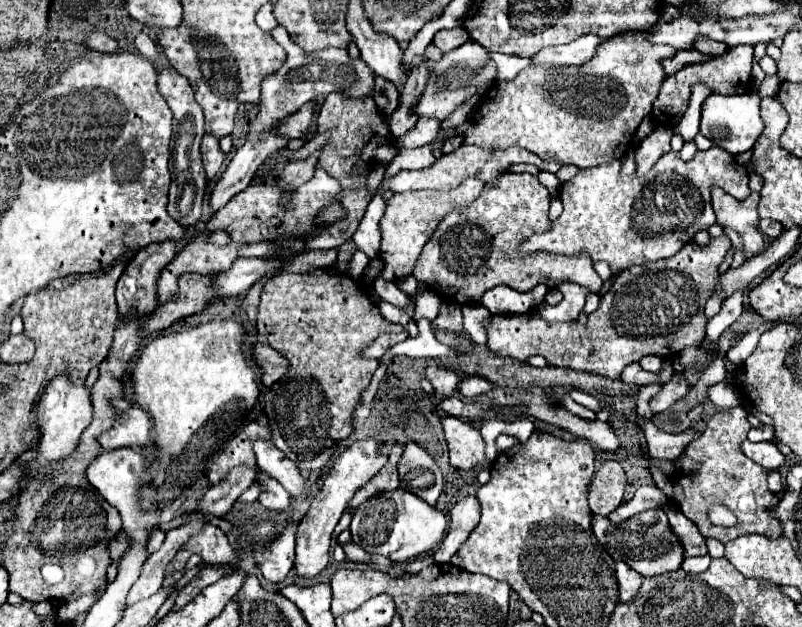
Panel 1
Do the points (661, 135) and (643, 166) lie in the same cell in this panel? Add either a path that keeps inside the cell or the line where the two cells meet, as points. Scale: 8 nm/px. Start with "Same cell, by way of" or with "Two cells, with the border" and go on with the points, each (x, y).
Same cell, by way of (654, 140)

